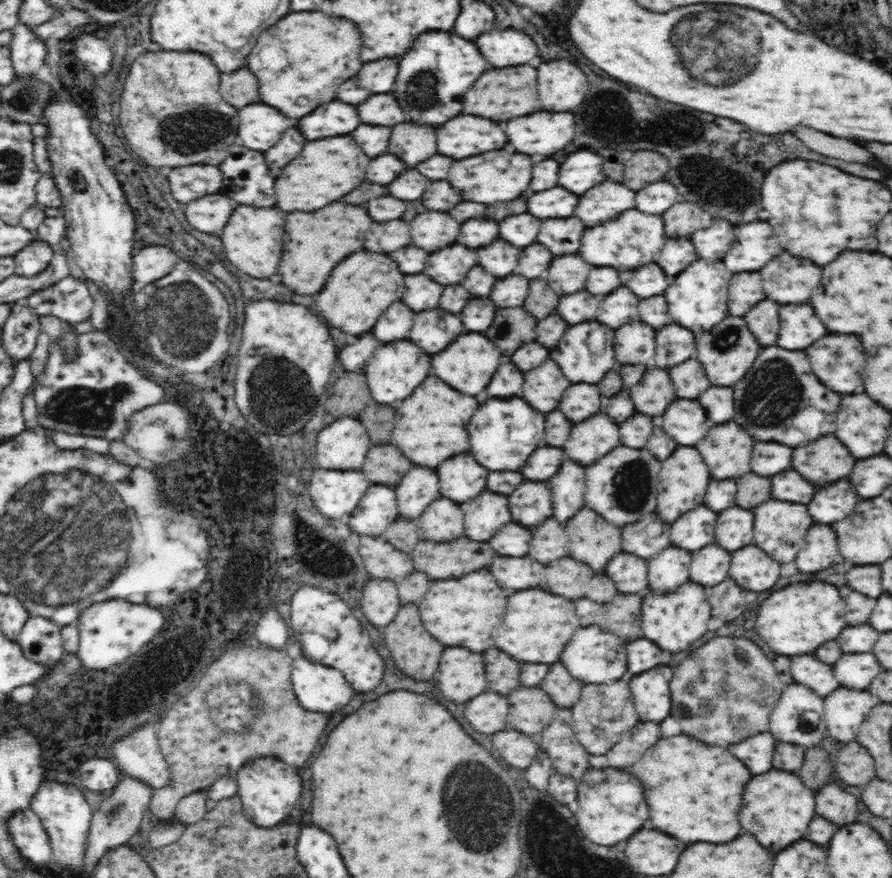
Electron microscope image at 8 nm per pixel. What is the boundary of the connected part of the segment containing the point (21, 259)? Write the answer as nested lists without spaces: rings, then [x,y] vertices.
[[[33,240],[13,256],[14,274],[28,277],[40,274],[50,264],[53,249],[53,246],[43,240]]]

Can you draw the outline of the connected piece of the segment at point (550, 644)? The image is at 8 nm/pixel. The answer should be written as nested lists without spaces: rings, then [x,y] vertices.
[[[534,588],[526,592],[516,592],[508,598],[508,608],[502,626],[504,628],[496,628],[492,636],[494,644],[500,650],[522,662],[554,664],[560,660],[560,654],[566,642],[572,638],[574,630],[578,630],[578,618],[570,600]]]

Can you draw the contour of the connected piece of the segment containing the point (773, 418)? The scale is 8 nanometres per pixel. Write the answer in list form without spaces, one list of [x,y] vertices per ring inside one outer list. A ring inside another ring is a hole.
[[[762,348],[760,356],[756,358],[752,370],[740,380],[740,384],[734,384],[734,398],[736,398],[736,416],[734,420],[756,440],[760,442],[780,442],[788,446],[800,446],[804,442],[810,442],[814,436],[810,432],[802,430],[802,418],[804,414],[812,420],[816,418],[816,412],[820,414],[820,430],[818,436],[826,436],[836,430],[836,410],[840,406],[840,394],[828,390],[812,372],[812,366],[808,362],[808,356],[804,352],[788,352],[784,348]],[[794,398],[794,404],[778,404],[782,400]]]

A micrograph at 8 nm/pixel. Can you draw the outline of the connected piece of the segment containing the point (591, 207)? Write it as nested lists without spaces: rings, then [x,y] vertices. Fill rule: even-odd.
[[[602,182],[596,188],[588,190],[578,206],[576,206],[576,216],[582,218],[582,222],[590,228],[596,226],[604,220],[610,220],[618,216],[620,212],[634,208],[636,192],[622,184],[612,184],[612,182]]]

